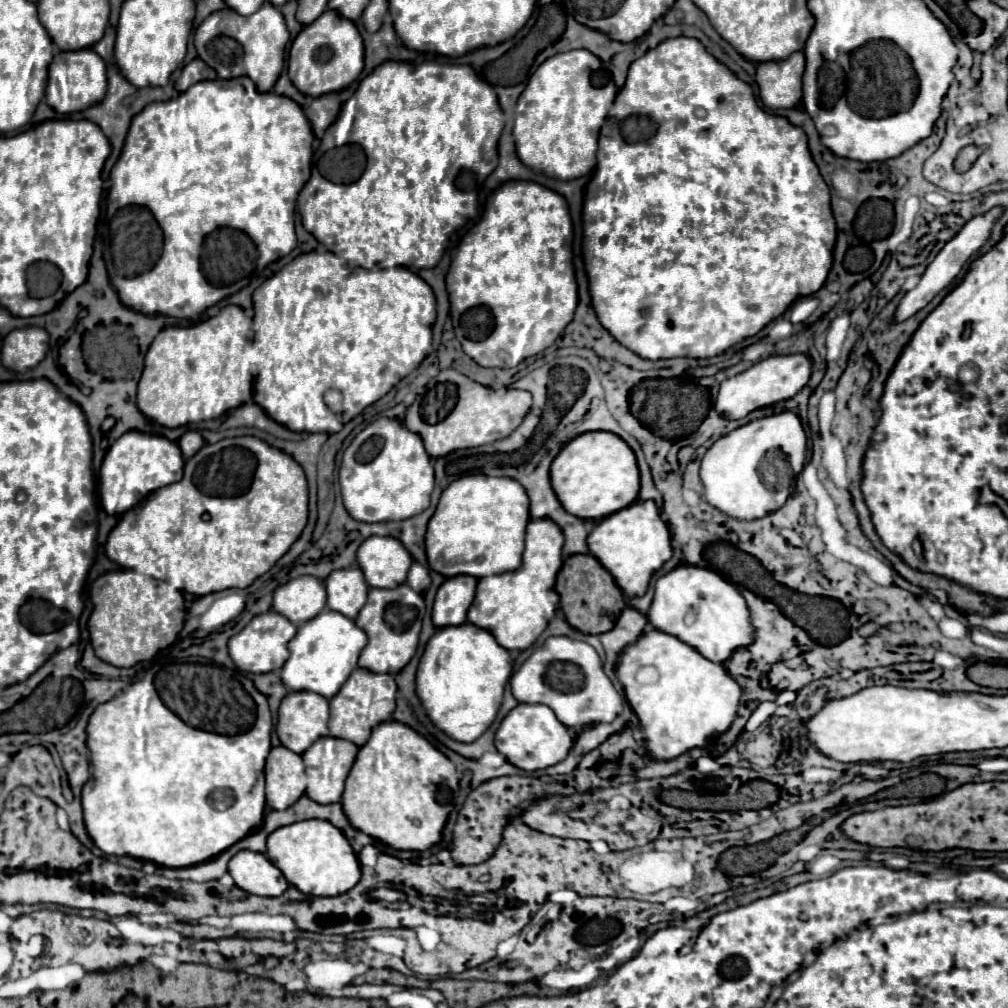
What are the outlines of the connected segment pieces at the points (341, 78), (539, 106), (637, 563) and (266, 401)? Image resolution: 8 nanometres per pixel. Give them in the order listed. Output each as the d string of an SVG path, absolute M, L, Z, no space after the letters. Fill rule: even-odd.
M326 9L316 23L306 25L290 47L288 75L294 87L310 97L334 93L346 89L364 69L364 47L362 37L352 21L344 19L332 9Z
M576 49L546 59L532 73L518 99L514 119L516 155L526 167L560 181L578 179L594 171L600 130L618 93L614 81L602 87L592 85L592 75L602 67L596 55Z
M636 501L626 509L598 521L588 535L588 547L590 553L610 571L616 585L628 599L642 597L652 575L672 557L670 531L660 519L654 501Z
M324 249L298 255L254 291L250 311L240 309L252 319L252 331L242 353L240 371L252 375L252 389L256 391L254 401L270 419L276 419L276 423L296 433L338 433L350 419L410 375L432 351L436 299L430 285L420 275L406 267L372 271L348 267L344 259ZM328 389L338 389L342 393L340 413L330 411L324 403L324 393Z

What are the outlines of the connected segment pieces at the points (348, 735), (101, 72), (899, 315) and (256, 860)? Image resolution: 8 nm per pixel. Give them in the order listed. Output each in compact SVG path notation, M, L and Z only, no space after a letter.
M356 669L342 685L342 689L330 699L330 735L338 739L348 739L354 745L362 747L376 725L390 721L392 711L396 709L396 683L392 675L372 673L368 669Z
M92 49L84 51L64 51L56 53L52 63L50 63L50 77L48 77L48 87L46 87L46 103L56 111L56 113L76 113L84 111L100 99L104 99L106 93L106 65L96 55Z
M994 207L994 209L988 211L986 215L976 215L976 217L972 217L972 219L958 231L958 235L956 235L952 241L948 241L948 243L944 245L944 249L936 255L936 259L926 267L924 275L920 277L920 283L918 283L912 291L908 291L908 293L902 297L902 301L898 303L898 307L896 307L896 311L894 311L892 323L902 323L902 321L906 321L908 317L912 317L916 311L920 311L922 307L926 307L926 305L934 299L934 295L936 295L938 291L942 291L944 287L950 285L952 279L956 279L956 275L958 275L960 269L964 267L964 263L968 263L970 257L988 241L990 231L992 231L992 223L996 221L996 217L1000 217L1000 213L1002 213L1002 209L1000 209L1000 207Z
M236 853L228 863L228 873L232 875L236 887L252 895L276 897L288 889L288 881L284 879L284 875L262 853Z

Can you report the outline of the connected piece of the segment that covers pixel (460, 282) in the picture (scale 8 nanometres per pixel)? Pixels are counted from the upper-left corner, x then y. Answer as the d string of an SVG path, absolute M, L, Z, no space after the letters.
M508 181L504 183L488 201L480 223L476 223L470 231L470 237L462 239L456 252L456 257L450 263L450 271L446 275L446 285L448 285L448 295L450 295L450 317L454 321L454 333L456 339L460 341L464 353L468 357L472 357L480 367L516 367L518 363L522 363L526 357L532 357L540 351L544 351L546 347L550 347L560 333L564 331L564 327L572 321L574 317L574 309L578 303L578 287L576 287L576 279L574 279L574 267L572 267L572 221L570 221L570 213L568 213L568 205L564 201L562 195L538 185L538 183L530 183L530 181Z

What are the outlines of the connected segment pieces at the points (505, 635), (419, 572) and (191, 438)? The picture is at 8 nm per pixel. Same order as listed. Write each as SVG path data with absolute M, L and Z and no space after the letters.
M550 519L530 521L526 527L522 567L510 573L478 579L476 599L468 609L468 623L490 631L508 651L528 649L542 635L558 607L558 593L554 591L554 583L562 567L562 545L564 537L556 523Z
M412 563L410 573L408 573L408 585L416 593L424 593L430 587L430 575L428 575L426 567L422 567L420 563Z
M188 431L188 433L182 435L178 445L180 445L180 451L182 451L184 459L190 459L204 445L204 439L202 439L202 435L198 431Z

